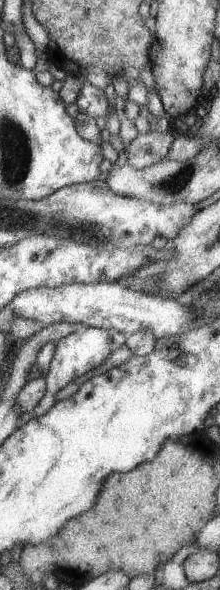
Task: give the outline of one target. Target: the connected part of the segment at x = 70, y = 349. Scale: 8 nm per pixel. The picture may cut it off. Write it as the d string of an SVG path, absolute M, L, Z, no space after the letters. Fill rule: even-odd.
M86 327L84 333L71 333L55 341L54 344L55 353L45 376L47 380L47 389L44 396L37 404L37 407L34 409L34 417L43 415L47 410L50 410L56 402L56 394L58 394L66 384L70 384L70 382L76 380L78 376L82 376L86 374L86 372L98 368L98 366L110 356L115 348L111 341L111 337L108 335L108 330L101 329L100 327Z

